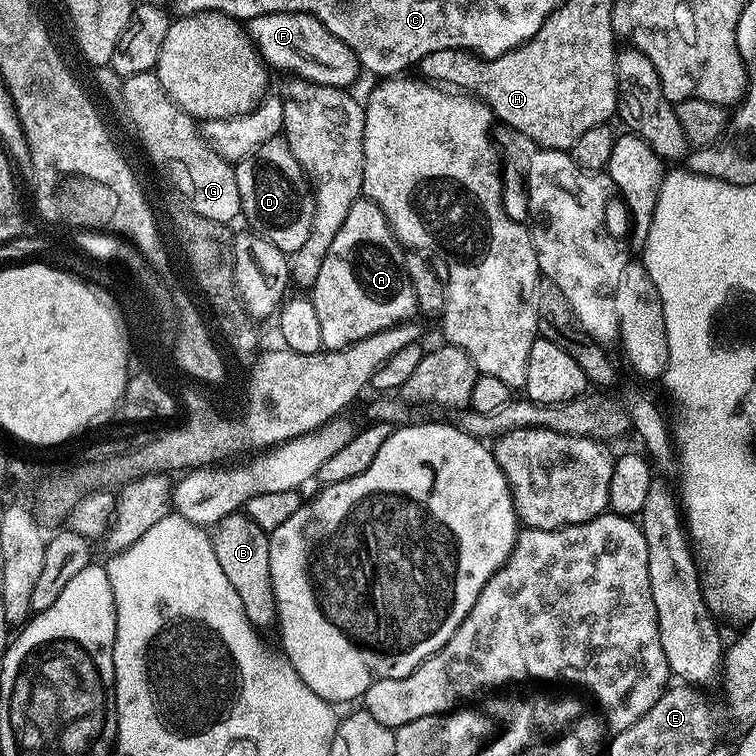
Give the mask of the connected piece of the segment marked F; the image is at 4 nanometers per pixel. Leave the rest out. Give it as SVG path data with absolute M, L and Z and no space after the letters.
M279 12L278 14L262 14L247 21L246 31L252 45L260 53L261 60L269 69L277 68L280 72L288 72L293 77L309 80L315 84L328 84L332 88L352 86L356 75L361 75L360 61L354 50L346 46L316 16L301 12Z

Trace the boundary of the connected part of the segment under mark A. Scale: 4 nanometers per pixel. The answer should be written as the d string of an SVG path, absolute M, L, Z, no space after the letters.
M367 198L354 201L310 284L310 299L322 326L325 349L349 348L370 334L378 334L378 330L417 315L416 295L404 265L405 255L380 207Z

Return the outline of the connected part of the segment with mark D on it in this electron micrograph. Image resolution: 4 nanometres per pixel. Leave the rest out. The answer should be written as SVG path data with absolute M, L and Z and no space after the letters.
M278 135L270 138L270 142L262 142L260 149L247 160L239 161L235 169L243 219L248 219L255 231L274 242L278 250L295 254L302 242L310 238L316 206L310 195L310 181L288 148L287 140Z

